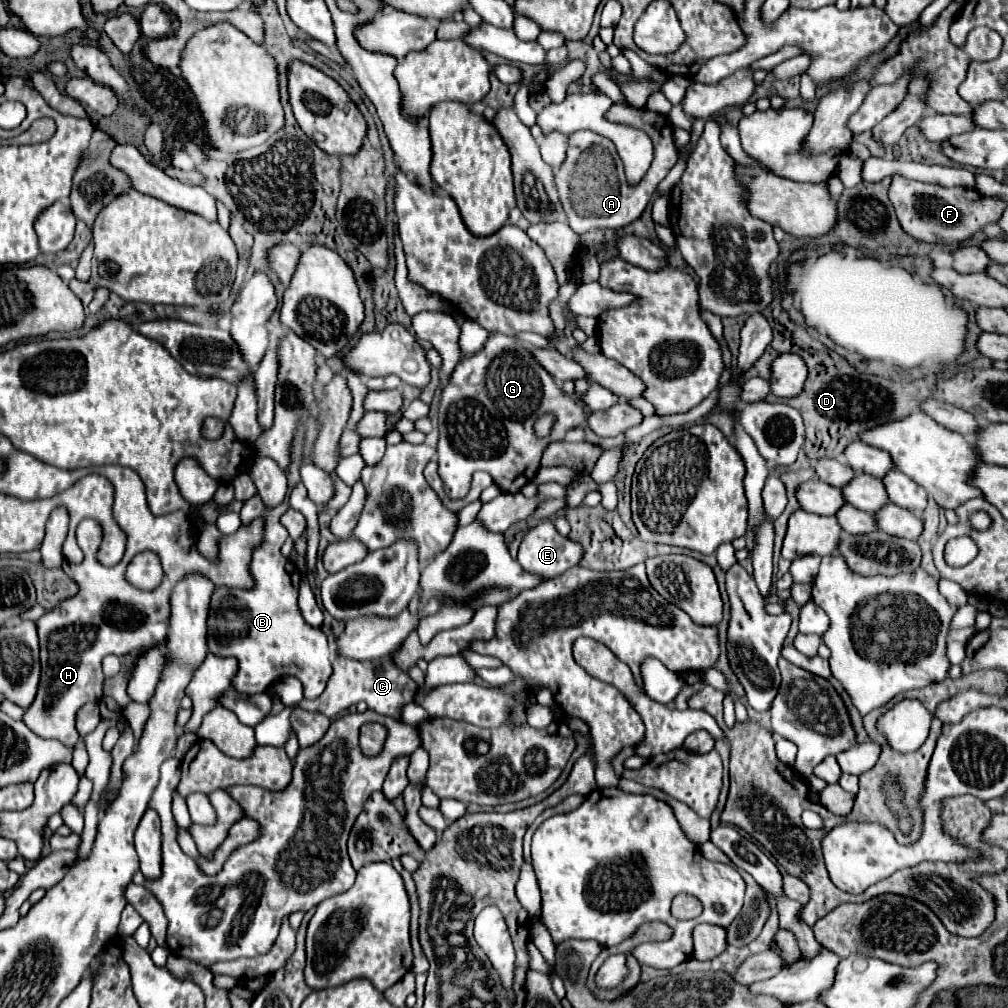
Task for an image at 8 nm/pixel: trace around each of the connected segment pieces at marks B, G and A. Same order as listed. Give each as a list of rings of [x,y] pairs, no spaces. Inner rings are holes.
[[[255,494],[243,502],[241,508],[241,522],[249,524],[251,520],[263,516],[265,518],[265,540],[253,552],[251,560],[251,574],[255,576],[255,588],[251,592],[239,592],[239,588],[217,588],[211,598],[211,612],[209,612],[209,650],[217,656],[235,656],[239,660],[239,670],[235,674],[235,690],[243,696],[265,692],[279,676],[295,676],[303,682],[305,698],[315,698],[323,694],[327,680],[331,676],[331,650],[327,644],[327,636],[305,622],[301,616],[297,596],[299,596],[299,570],[297,566],[281,554],[281,546],[287,540],[287,528],[279,522],[279,518],[289,510],[289,504],[281,504],[279,508],[265,510],[261,498]]]
[[[491,332],[485,346],[475,352],[461,358],[455,366],[449,384],[441,392],[441,404],[439,404],[439,476],[443,476],[447,492],[451,496],[465,496],[471,474],[475,470],[483,470],[493,476],[495,484],[501,488],[501,492],[519,492],[529,480],[533,480],[535,472],[539,470],[539,460],[543,454],[543,448],[551,440],[561,440],[563,434],[575,426],[581,426],[585,422],[583,410],[565,396],[551,374],[533,358],[533,352],[529,346],[519,342],[513,336],[505,336],[499,332]],[[553,414],[555,422],[551,428],[551,434],[545,438],[539,438],[533,430],[533,424],[539,416]]]
[[[633,106],[627,108],[627,118],[631,118],[631,124],[643,132],[647,132],[651,138],[663,138],[655,140],[655,160],[653,168],[649,168],[647,176],[631,188],[623,176],[623,164],[615,152],[615,146],[611,140],[595,134],[595,132],[575,132],[569,136],[569,148],[567,158],[561,166],[561,170],[555,174],[557,190],[561,196],[561,204],[565,208],[565,214],[569,218],[569,226],[573,232],[583,234],[591,228],[623,228],[631,222],[635,222],[645,206],[651,200],[651,194],[657,190],[657,184],[667,176],[671,166],[677,162],[677,148],[673,142],[673,128],[665,114],[657,114],[651,110],[637,110]]]

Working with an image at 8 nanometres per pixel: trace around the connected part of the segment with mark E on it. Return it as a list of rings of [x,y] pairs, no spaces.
[[[543,522],[527,532],[519,546],[519,564],[525,572],[551,580],[577,566],[583,558],[583,546],[561,536],[551,522]]]

